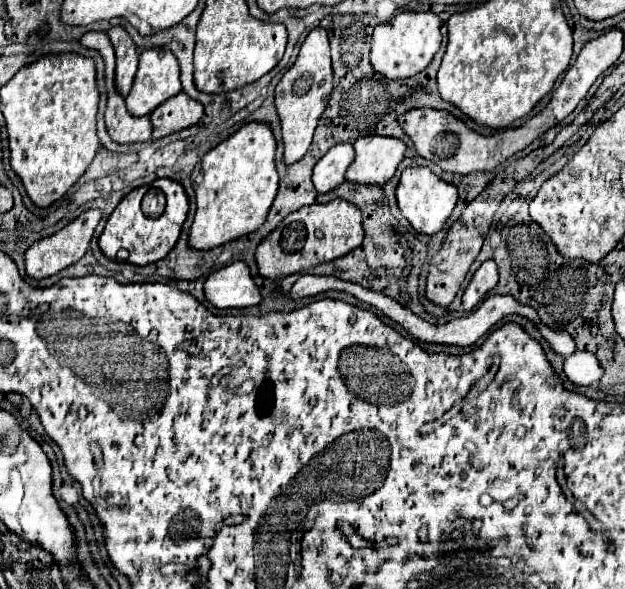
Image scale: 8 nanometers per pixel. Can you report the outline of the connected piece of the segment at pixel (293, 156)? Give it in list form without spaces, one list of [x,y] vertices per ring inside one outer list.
[[[317,27],[307,35],[307,39],[301,45],[297,61],[289,67],[289,71],[281,77],[281,81],[275,87],[275,107],[281,119],[287,165],[299,161],[307,153],[313,139],[313,131],[327,107],[331,91],[333,91],[333,69],[329,57],[329,35],[325,29]]]

